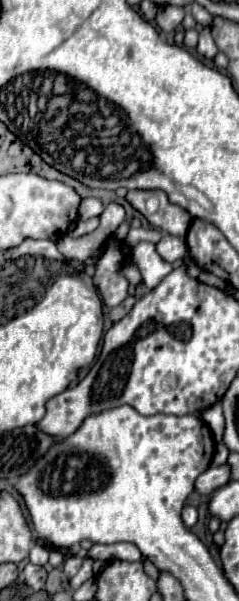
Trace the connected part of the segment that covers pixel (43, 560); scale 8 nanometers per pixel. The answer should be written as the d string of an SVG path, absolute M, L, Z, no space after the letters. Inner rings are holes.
M35 543L33 549L31 549L31 557L29 557L35 565L47 565L47 559L49 559L49 549L45 545L39 545Z

